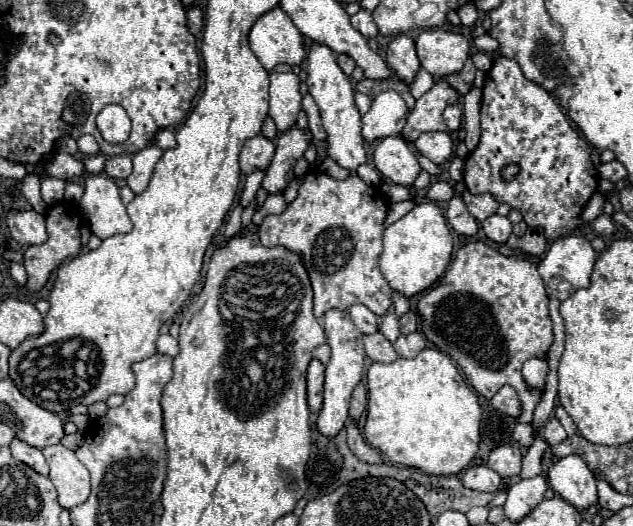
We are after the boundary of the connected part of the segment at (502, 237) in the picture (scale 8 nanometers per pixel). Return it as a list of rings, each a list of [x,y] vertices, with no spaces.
[[[491,215],[481,223],[485,235],[495,243],[507,243],[511,235],[511,221],[501,215]]]

